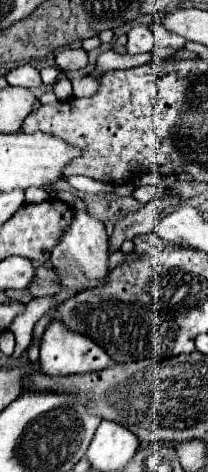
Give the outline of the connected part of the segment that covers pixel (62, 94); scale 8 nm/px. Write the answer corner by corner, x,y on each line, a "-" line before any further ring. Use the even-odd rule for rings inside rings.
60,78
56,84
54,84
54,94
58,100
68,100
72,96
72,84
68,78

